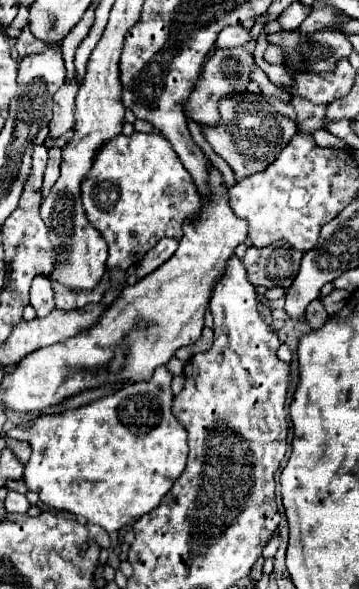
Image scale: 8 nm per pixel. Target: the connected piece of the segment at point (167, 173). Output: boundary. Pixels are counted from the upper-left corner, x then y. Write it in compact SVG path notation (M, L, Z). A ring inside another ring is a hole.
M137 131L129 137L119 133L95 153L91 169L81 183L81 199L89 223L109 245L107 269L129 269L131 263L137 263L161 237L173 237L179 241L183 223L195 219L203 205L203 199L197 193L189 171L181 165L169 141L165 141L165 137L159 133Z

